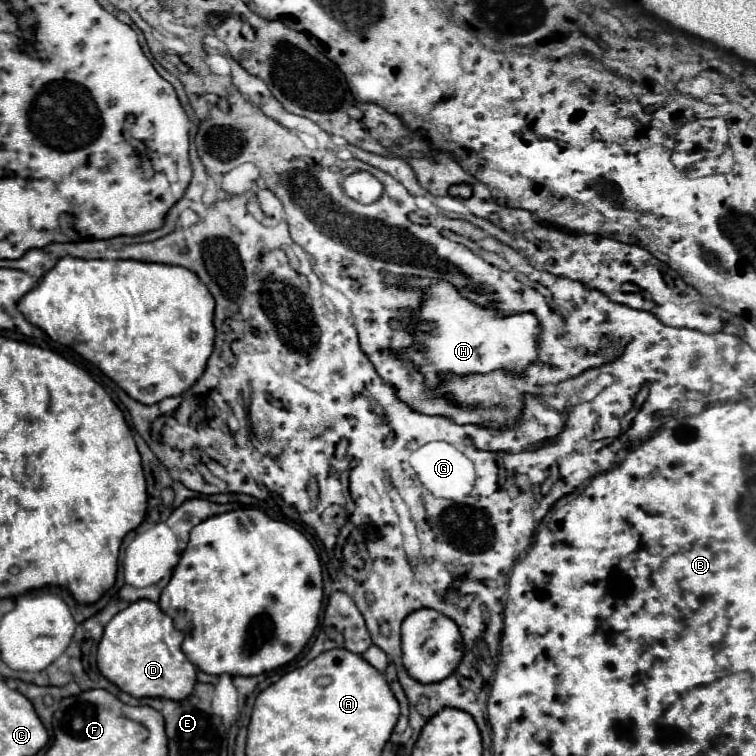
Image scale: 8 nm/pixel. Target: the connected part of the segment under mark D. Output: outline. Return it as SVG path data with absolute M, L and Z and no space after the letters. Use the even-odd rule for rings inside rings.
M136 600L118 612L104 628L98 644L98 668L120 690L136 698L170 698L184 700L196 684L196 668L180 650L184 634L174 628L170 616L152 600ZM172 656L176 656L178 662Z

